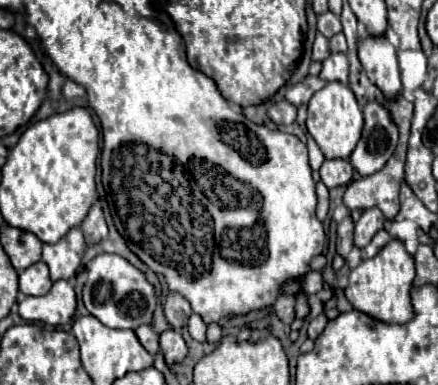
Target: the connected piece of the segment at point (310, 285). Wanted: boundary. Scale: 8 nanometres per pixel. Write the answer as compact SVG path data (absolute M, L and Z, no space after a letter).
M311 271L300 279L303 290L308 294L315 294L323 289L323 278L317 271Z

